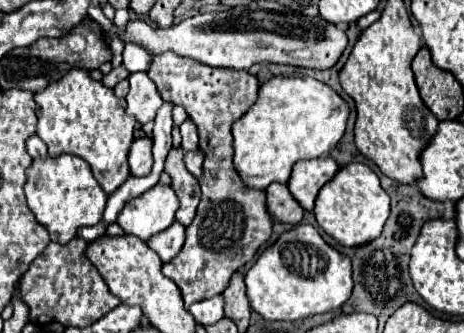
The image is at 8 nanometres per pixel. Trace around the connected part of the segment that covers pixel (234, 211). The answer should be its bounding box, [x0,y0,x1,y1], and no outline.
[147,53,271,309]

